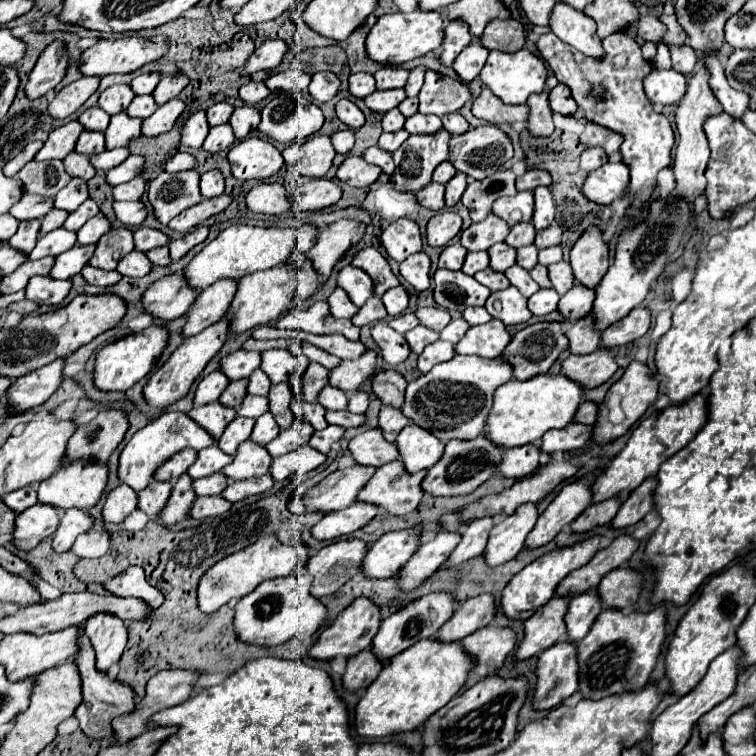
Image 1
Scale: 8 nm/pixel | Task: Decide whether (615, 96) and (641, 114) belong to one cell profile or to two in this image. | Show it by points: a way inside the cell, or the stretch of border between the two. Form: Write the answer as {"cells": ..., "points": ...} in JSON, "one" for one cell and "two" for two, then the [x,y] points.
{"cells":"one","points":[[631,111]]}

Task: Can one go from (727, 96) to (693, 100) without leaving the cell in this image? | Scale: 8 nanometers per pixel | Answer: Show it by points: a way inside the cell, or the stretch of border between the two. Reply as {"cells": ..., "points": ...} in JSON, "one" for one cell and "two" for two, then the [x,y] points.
{"cells":"two","points":[[698,65],[704,66],[706,68],[706,71],[709,75],[708,81],[710,89],[712,89],[712,93],[720,102],[723,112]]}

